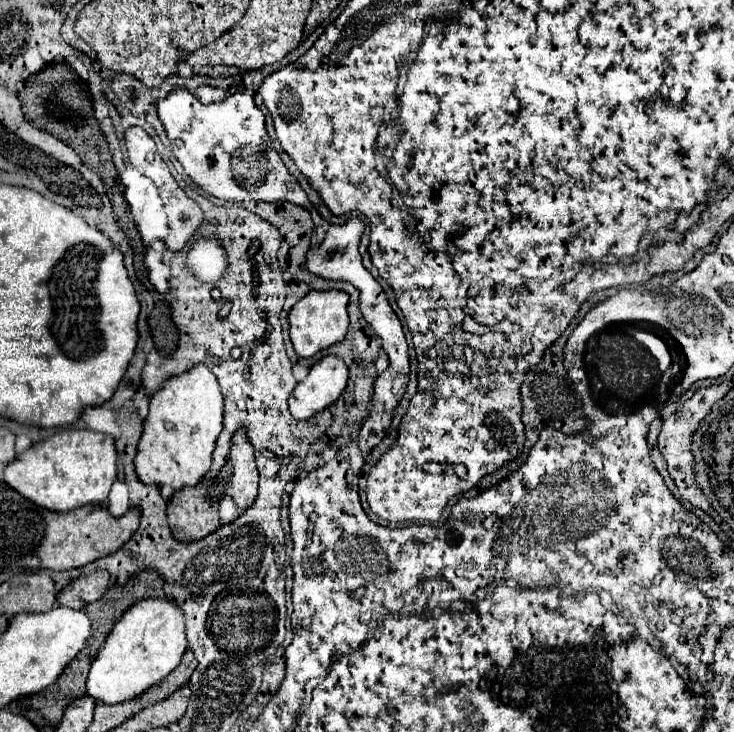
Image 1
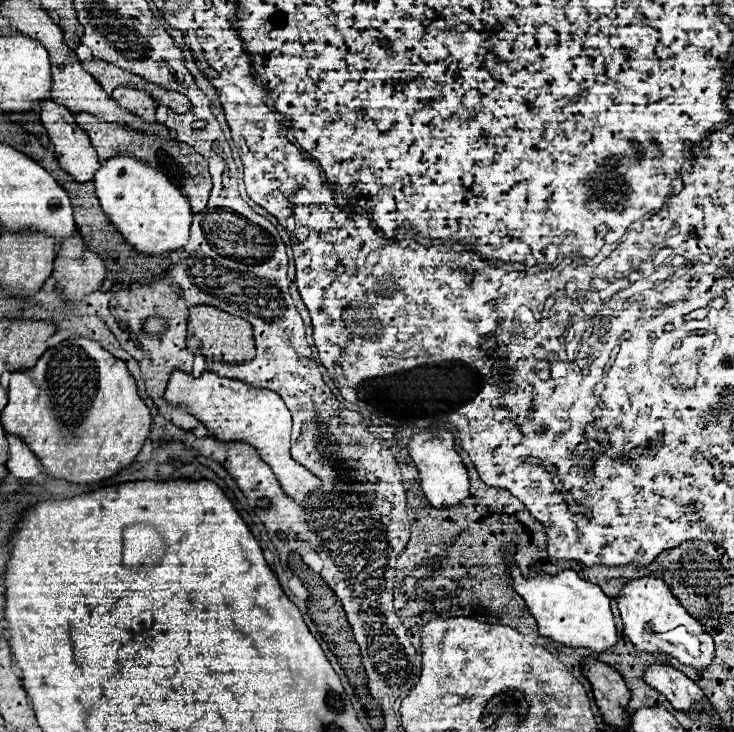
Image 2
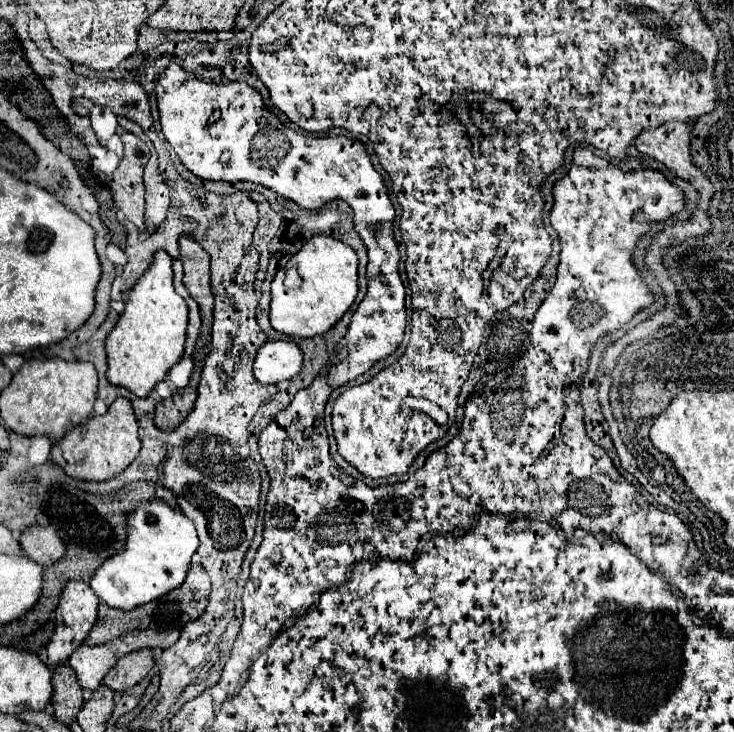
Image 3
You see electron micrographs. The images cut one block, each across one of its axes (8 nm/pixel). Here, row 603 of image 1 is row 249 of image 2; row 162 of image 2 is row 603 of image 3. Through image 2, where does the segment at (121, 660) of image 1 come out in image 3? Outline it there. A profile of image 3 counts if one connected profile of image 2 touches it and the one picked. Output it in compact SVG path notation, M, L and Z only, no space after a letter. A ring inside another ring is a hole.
M144 502L128 514L126 550L112 556L96 570L90 588L106 606L124 612L158 600L182 586L198 544L196 528L182 512L172 510L166 502Z

